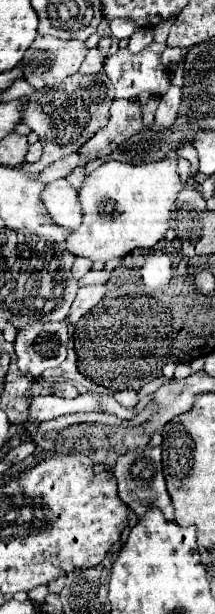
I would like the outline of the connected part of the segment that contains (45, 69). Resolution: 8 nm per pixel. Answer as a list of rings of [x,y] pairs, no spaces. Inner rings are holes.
[[[38,35],[22,59],[24,79],[36,89],[56,85],[80,69],[86,53],[88,47],[84,41],[62,41]]]

